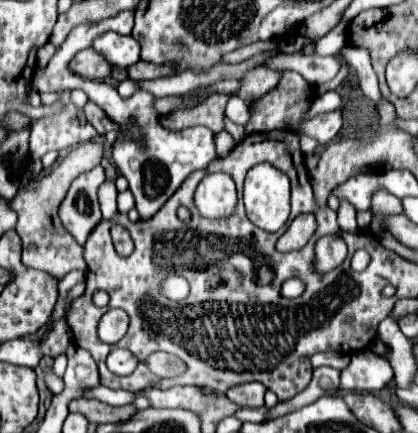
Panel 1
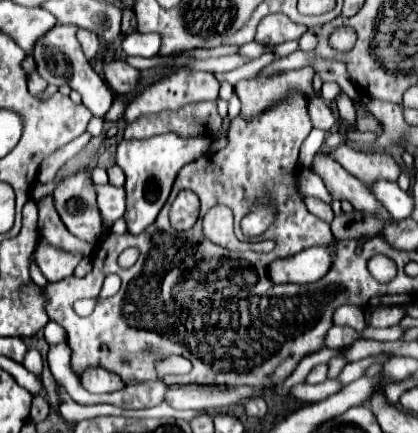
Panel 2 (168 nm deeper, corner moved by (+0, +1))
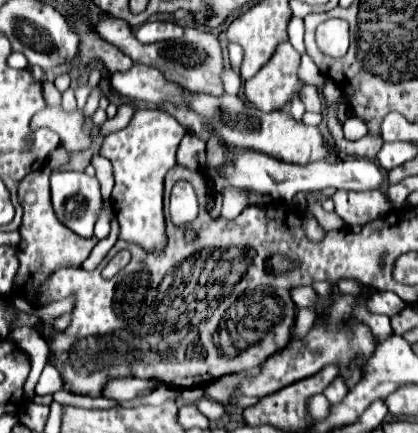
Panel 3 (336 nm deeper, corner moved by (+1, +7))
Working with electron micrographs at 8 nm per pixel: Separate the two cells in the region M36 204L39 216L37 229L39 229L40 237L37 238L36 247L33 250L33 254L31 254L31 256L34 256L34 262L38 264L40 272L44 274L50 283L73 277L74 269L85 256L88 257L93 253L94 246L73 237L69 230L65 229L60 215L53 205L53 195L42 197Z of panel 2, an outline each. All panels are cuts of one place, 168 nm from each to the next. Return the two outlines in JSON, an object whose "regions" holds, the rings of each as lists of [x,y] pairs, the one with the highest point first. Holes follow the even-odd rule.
{"regions":[[[[53,195],[42,197],[36,204],[39,216],[37,229],[39,229],[40,236],[47,239],[47,242],[52,243],[53,246],[64,247],[68,251],[81,251],[86,257],[93,253],[93,245],[80,241],[65,229],[53,205]]],[[[43,236],[37,238],[33,250],[34,262],[48,282],[54,283],[63,278],[73,277],[74,269],[85,257],[81,251],[68,251],[64,247],[53,246]]]]}

